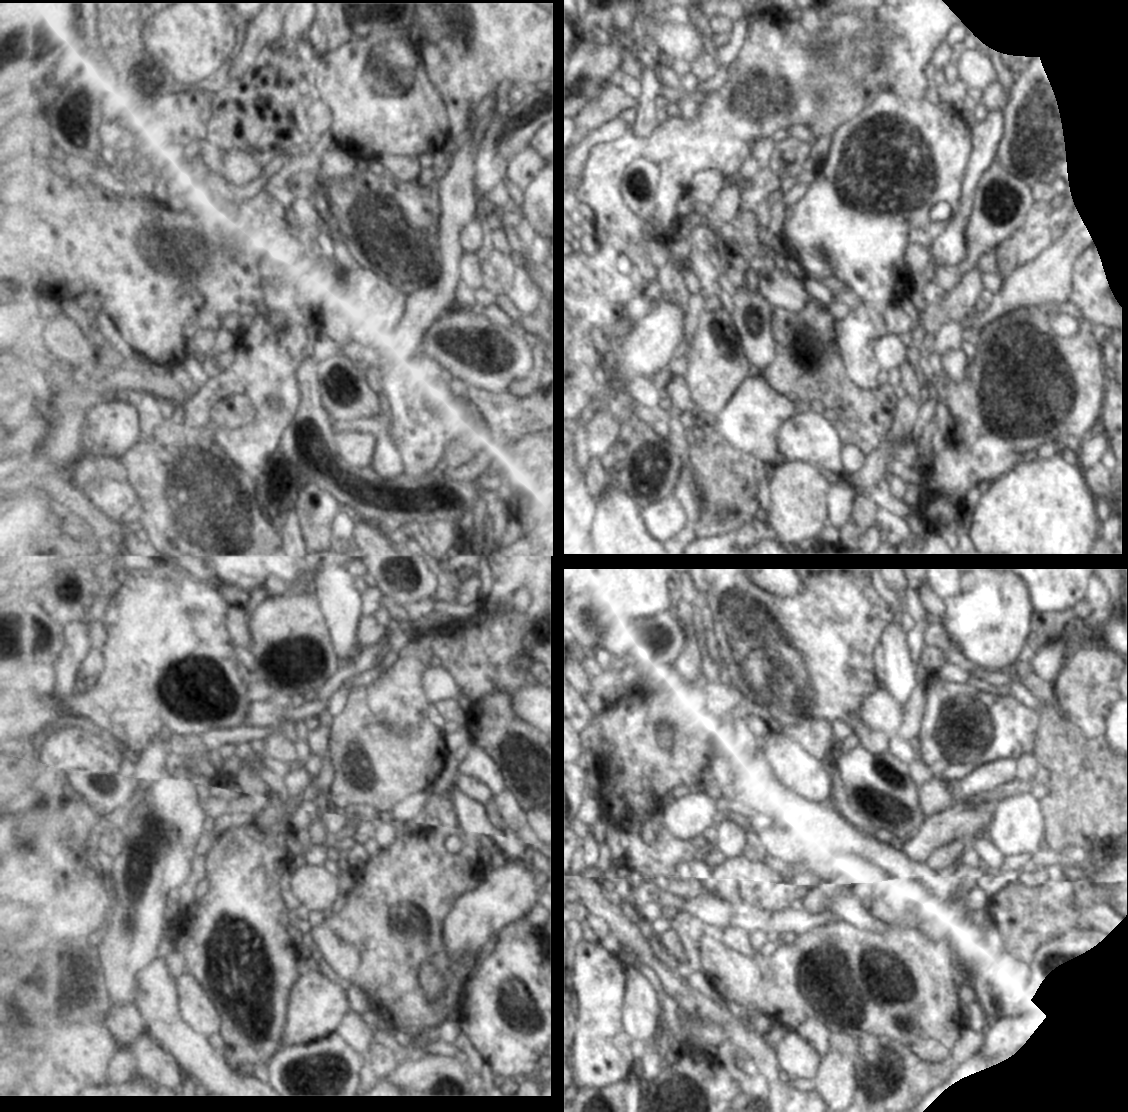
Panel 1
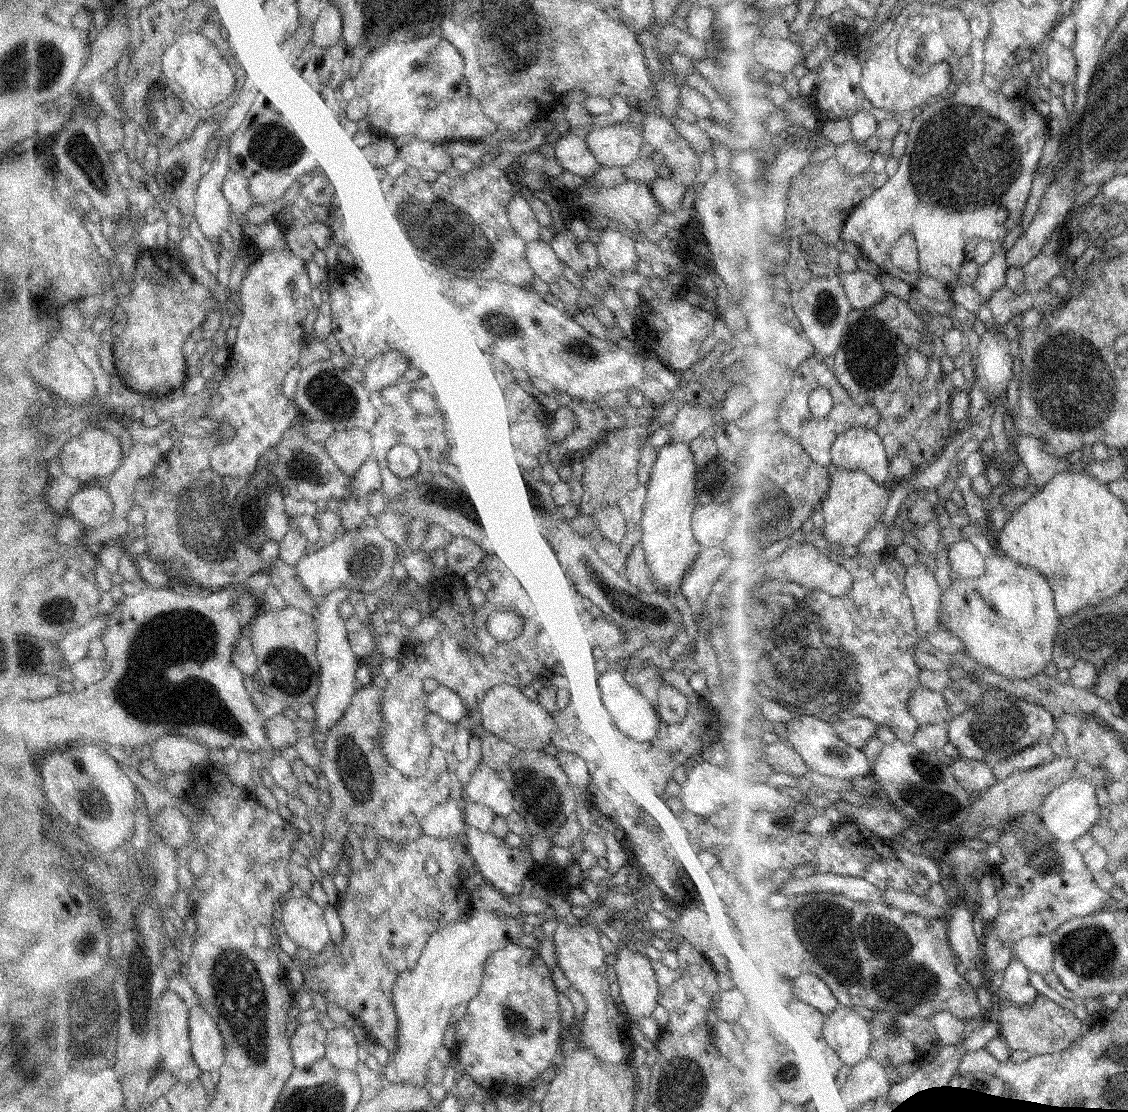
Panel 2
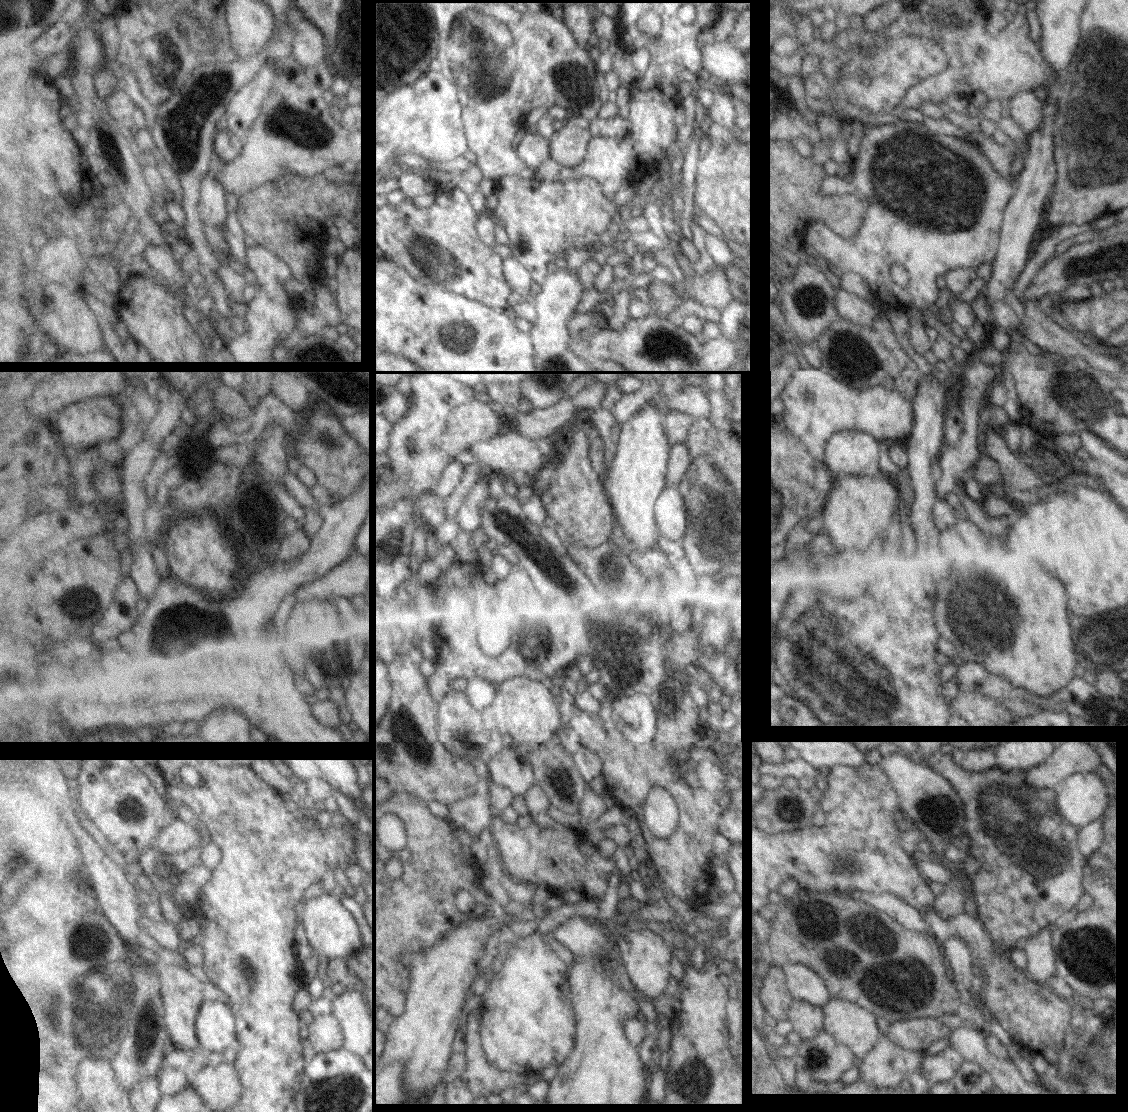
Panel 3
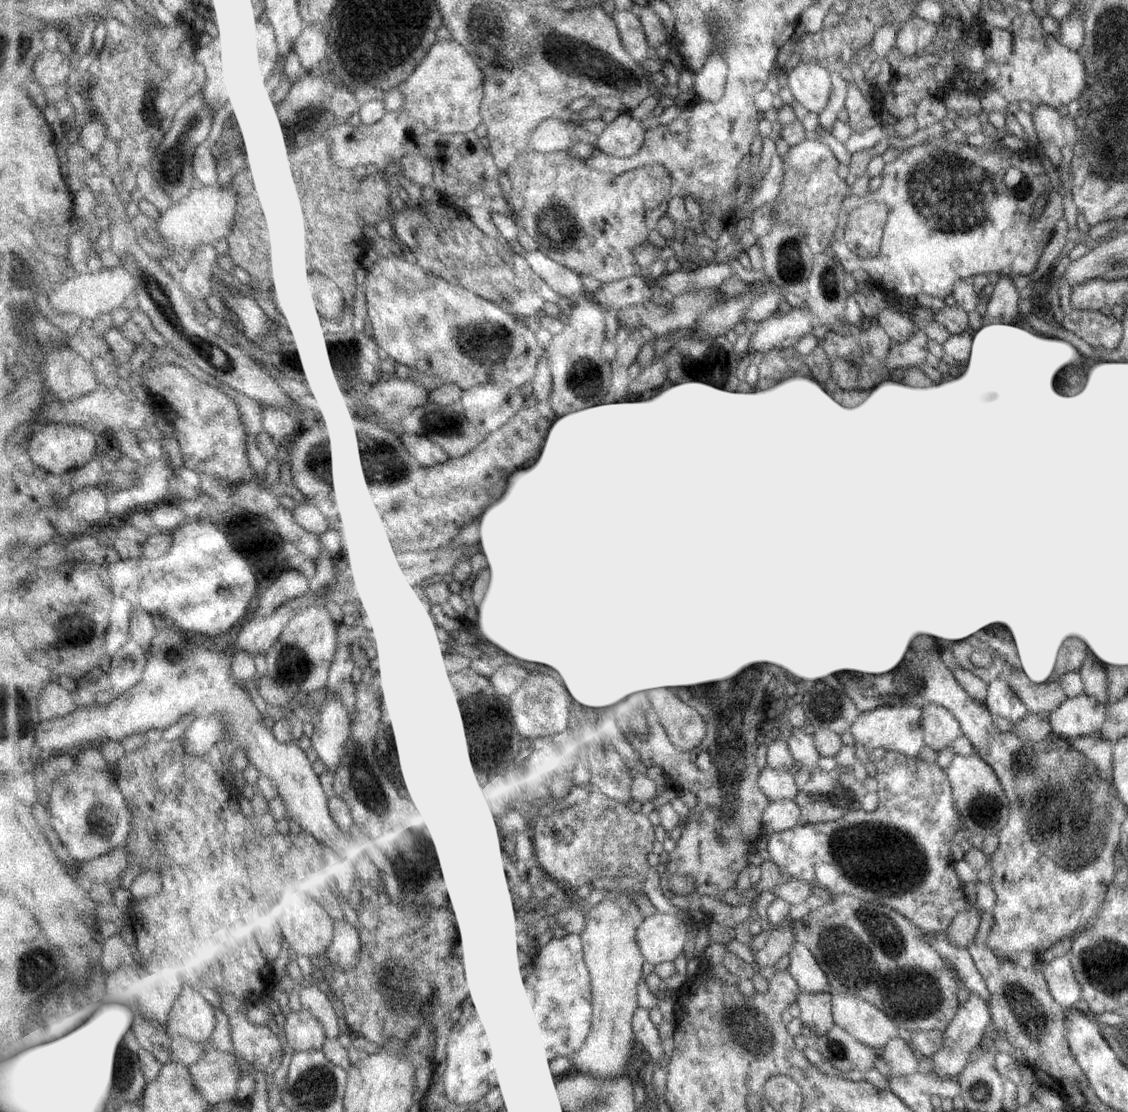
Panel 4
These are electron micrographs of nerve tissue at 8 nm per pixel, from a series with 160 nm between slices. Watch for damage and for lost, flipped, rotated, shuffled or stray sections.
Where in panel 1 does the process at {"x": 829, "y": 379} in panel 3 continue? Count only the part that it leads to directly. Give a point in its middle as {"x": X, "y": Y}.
{"x": 752, "y": 420}

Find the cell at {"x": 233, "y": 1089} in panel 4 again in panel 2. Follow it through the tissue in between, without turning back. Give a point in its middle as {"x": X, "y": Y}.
{"x": 192, "y": 1104}

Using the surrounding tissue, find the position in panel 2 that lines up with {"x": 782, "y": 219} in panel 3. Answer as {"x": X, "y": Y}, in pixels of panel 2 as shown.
{"x": 830, "y": 215}

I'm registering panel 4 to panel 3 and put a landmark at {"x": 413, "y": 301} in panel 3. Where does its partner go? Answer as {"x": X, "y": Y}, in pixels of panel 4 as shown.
{"x": 431, "y": 309}

